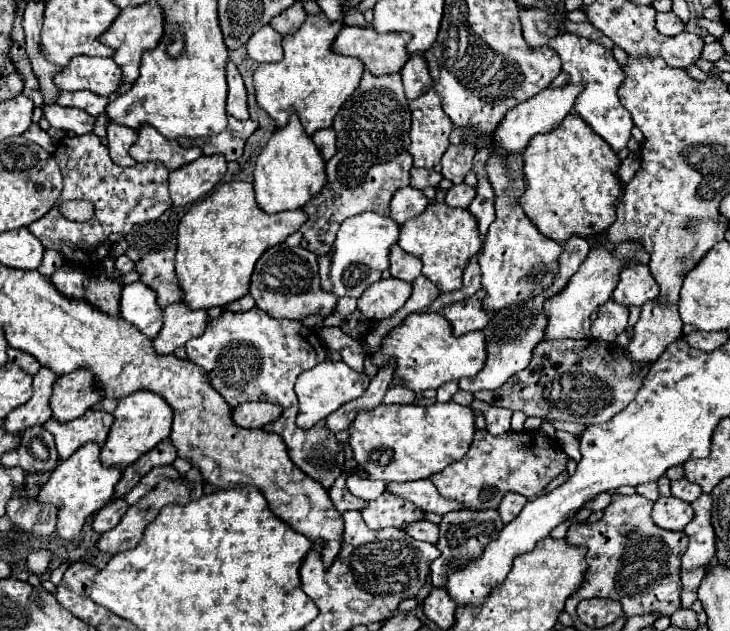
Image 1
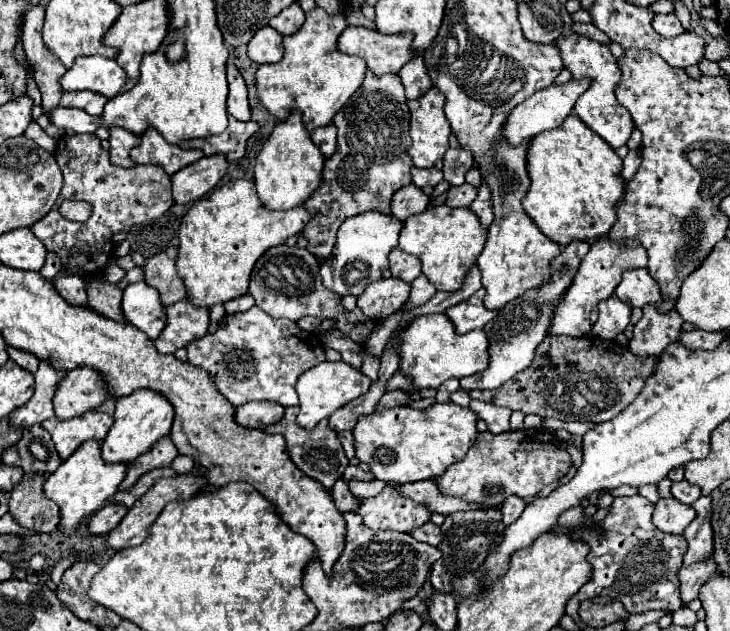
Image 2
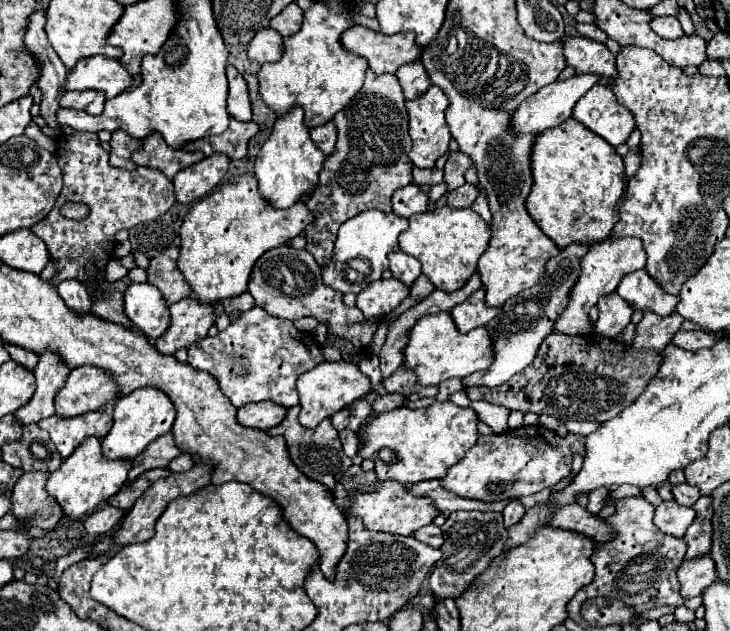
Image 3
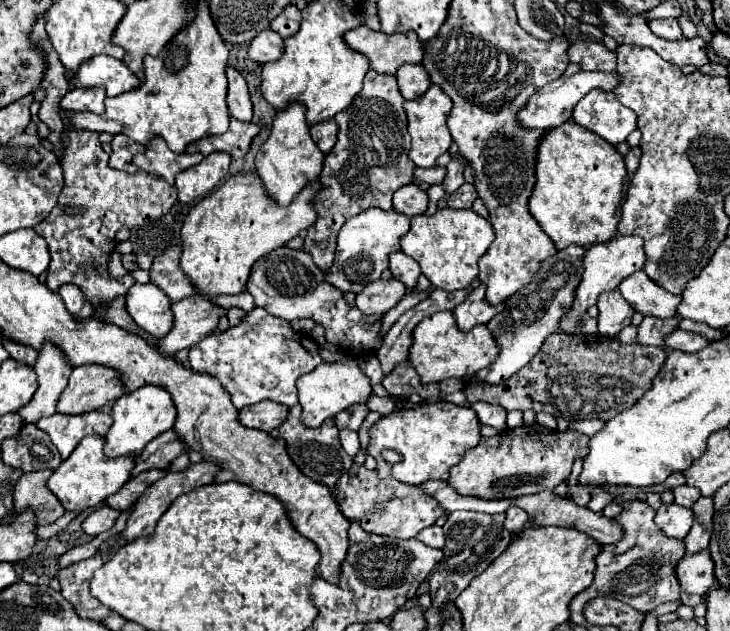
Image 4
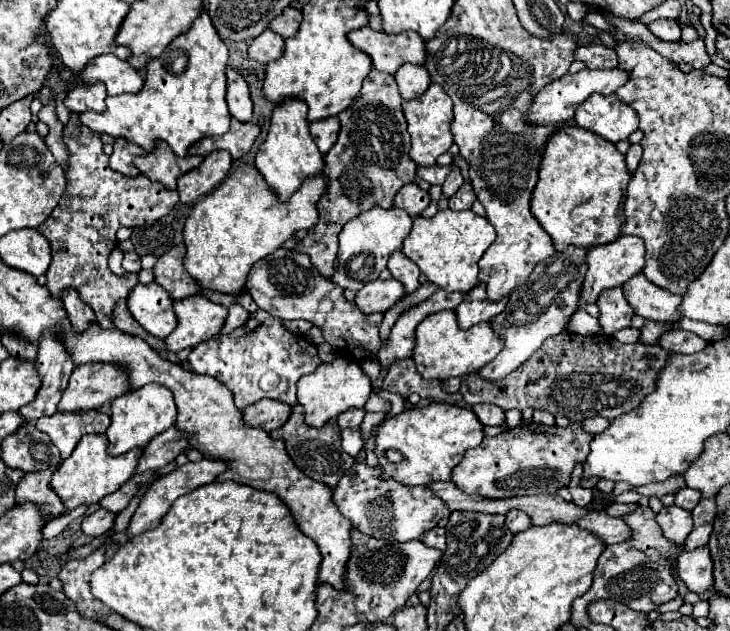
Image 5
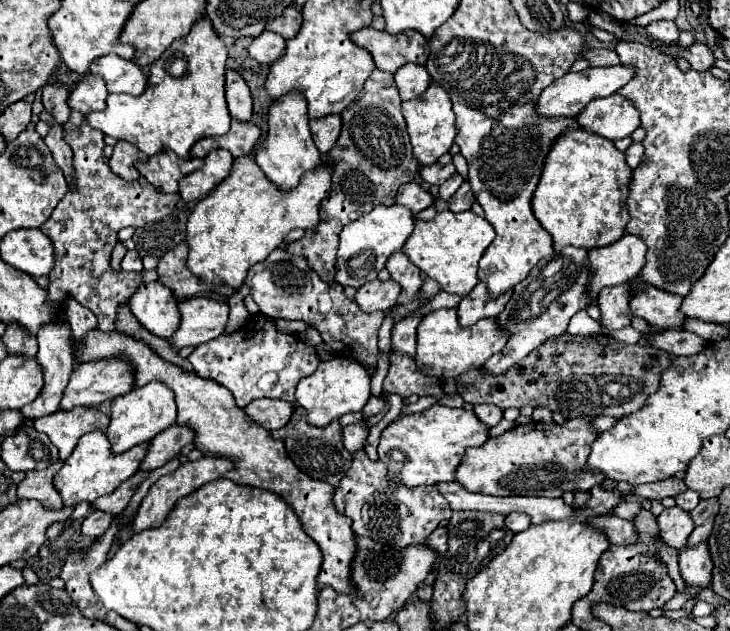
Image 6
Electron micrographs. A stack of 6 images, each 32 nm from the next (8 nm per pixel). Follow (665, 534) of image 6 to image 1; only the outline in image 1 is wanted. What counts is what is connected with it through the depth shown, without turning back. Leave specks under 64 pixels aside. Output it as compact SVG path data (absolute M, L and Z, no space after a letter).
M660 496L654 502L654 510L652 510L652 520L656 522L656 526L670 530L670 532L682 532L684 526L692 520L694 510L688 502L678 500L676 496Z

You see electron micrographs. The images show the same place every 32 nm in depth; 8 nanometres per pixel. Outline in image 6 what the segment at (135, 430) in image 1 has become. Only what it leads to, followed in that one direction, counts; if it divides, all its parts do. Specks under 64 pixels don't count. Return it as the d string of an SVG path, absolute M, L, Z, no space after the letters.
M150 382L142 388L132 388L124 396L116 396L112 400L112 414L110 414L110 426L106 428L106 436L112 444L112 452L122 454L142 442L150 442L156 434L170 428L174 422L176 422L176 402L172 390L160 382Z

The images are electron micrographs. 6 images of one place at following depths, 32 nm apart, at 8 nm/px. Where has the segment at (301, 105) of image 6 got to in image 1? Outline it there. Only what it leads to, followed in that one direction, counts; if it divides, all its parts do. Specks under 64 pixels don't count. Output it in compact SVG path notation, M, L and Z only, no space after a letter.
M290 116L286 128L276 128L262 148L254 168L254 190L260 208L268 214L302 208L326 184L324 160L312 140L304 134L298 116Z

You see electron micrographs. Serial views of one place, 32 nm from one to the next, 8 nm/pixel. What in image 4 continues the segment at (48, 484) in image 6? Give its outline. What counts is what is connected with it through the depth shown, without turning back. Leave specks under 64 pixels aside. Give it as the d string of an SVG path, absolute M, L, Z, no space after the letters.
M48 470L26 472L14 488L14 510L22 512L26 508L32 508L40 526L58 520L66 512L60 500L46 486L50 474L52 472Z

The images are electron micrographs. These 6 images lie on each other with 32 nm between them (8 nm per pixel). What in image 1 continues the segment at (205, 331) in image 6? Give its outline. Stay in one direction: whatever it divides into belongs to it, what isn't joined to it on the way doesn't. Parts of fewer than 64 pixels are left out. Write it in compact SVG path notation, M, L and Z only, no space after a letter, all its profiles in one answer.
M176 302L164 308L164 326L154 340L158 354L172 354L188 340L202 336L208 324L206 310L190 310L184 302Z

